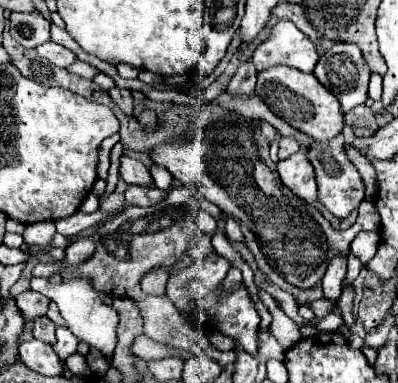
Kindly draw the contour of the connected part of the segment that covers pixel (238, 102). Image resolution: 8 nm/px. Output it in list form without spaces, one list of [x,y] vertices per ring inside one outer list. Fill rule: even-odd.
[[[225,90],[214,103],[245,118],[264,120],[275,127],[282,136],[294,136],[305,148],[309,148],[313,141],[311,137],[307,137],[275,115],[258,95],[233,97]]]

